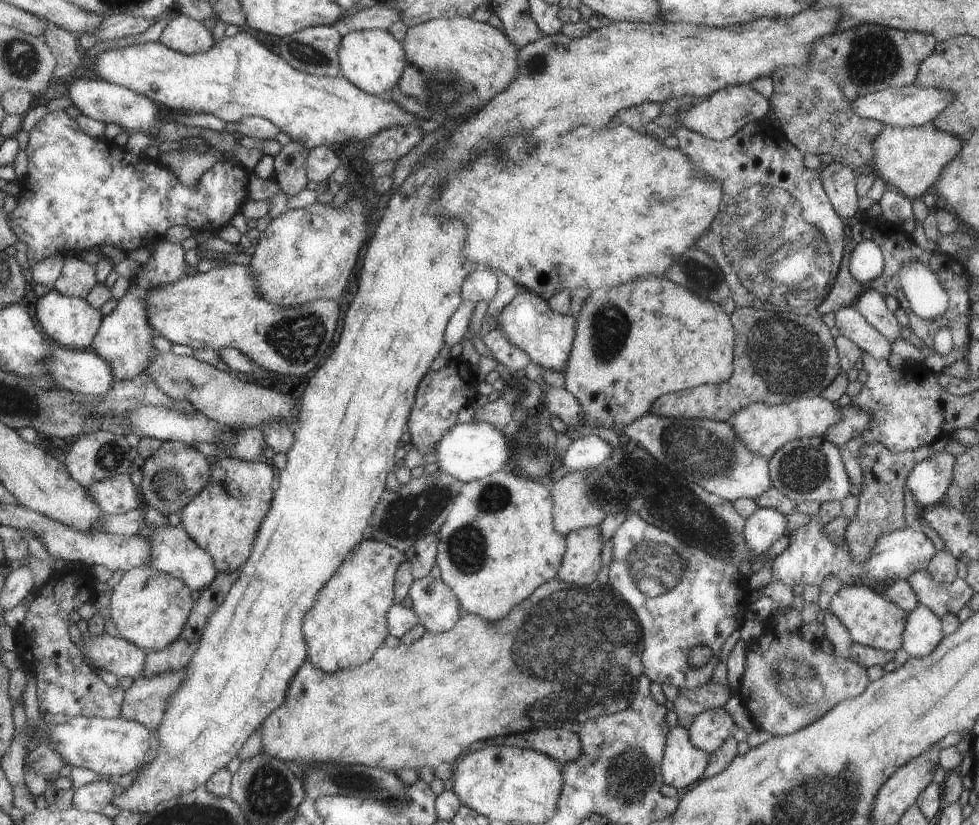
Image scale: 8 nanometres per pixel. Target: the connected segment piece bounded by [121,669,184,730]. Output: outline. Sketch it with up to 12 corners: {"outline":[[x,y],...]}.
{"outline":[[183,669],[134,678],[121,717],[156,730]]}

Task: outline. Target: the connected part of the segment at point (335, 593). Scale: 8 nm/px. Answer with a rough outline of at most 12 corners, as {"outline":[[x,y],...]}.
{"outline":[[363,538],[303,622],[307,661],[363,665],[404,553]]}

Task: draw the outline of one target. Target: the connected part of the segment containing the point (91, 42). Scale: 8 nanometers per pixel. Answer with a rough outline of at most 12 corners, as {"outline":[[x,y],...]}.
{"outline":[[107,17],[94,33],[77,34],[82,51],[104,40],[139,34],[157,20]]}

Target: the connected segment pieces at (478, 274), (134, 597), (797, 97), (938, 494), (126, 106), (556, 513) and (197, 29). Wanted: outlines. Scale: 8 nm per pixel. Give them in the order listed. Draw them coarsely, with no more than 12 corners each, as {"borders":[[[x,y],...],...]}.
{"borders":[[[489,268],[469,273],[460,296],[473,304],[489,302],[497,276]],[[147,564],[113,588],[121,637],[145,652],[180,636],[191,616],[181,579]],[[857,25],[770,74],[801,154],[873,164],[852,100],[915,82],[927,33]],[[936,447],[904,485],[919,509],[941,503],[955,459]],[[86,74],[64,92],[81,113],[147,136],[161,116],[133,89]],[[588,472],[552,484],[552,525],[564,536],[599,525],[604,510],[587,494]],[[181,14],[158,41],[184,55],[214,43],[202,22]]]}

